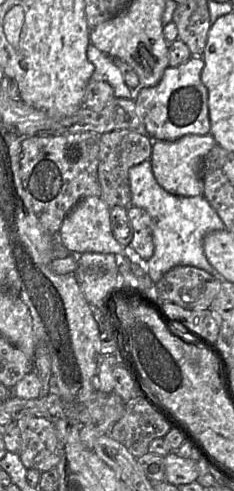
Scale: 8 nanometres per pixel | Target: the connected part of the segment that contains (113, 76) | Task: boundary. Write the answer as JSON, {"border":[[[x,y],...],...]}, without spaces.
{"border":[[[90,44],[87,48],[87,58],[95,67],[89,82],[107,82],[112,87],[115,98],[135,98],[137,90],[132,90],[126,85],[120,69],[111,57]]]}

